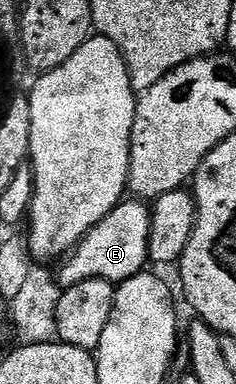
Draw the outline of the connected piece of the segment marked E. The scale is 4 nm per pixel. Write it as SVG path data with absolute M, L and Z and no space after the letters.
M134 197L118 203L81 242L62 260L63 268L57 271L60 288L72 287L89 279L107 279L113 284L124 283L129 277L140 274L148 266L149 229L151 208Z

